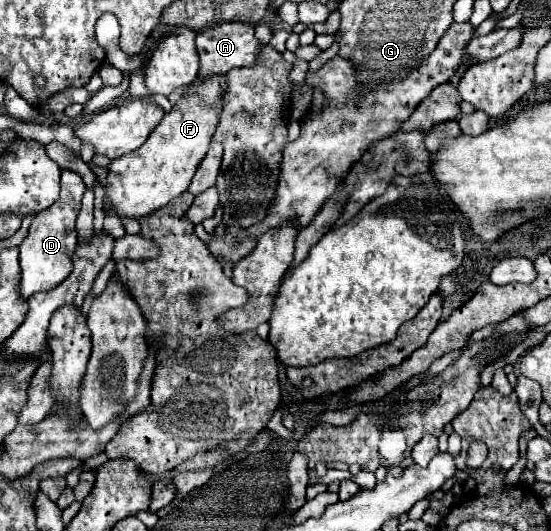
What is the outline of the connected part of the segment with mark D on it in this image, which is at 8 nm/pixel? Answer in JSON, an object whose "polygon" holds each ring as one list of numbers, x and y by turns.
{"polygon":[[64,169,62,171,62,191,58,201,38,213,32,219,28,237,20,245,20,267,22,267,22,281,20,281,20,293,22,299,28,299,30,295,38,291,48,291,56,285,60,285,72,271,72,255,78,245,78,233,76,233,76,217,80,211,80,201,86,191,86,185,82,177,74,171]]}

